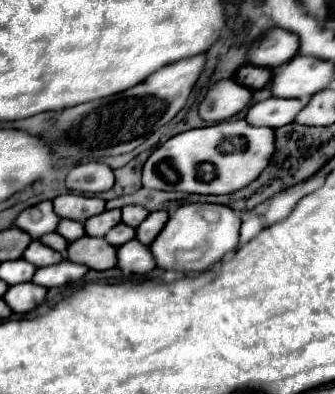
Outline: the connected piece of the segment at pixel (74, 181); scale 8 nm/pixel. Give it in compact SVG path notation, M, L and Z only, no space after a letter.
M99 161L77 165L67 173L67 187L79 193L103 193L99 189L109 191L113 183L115 183L113 169Z

